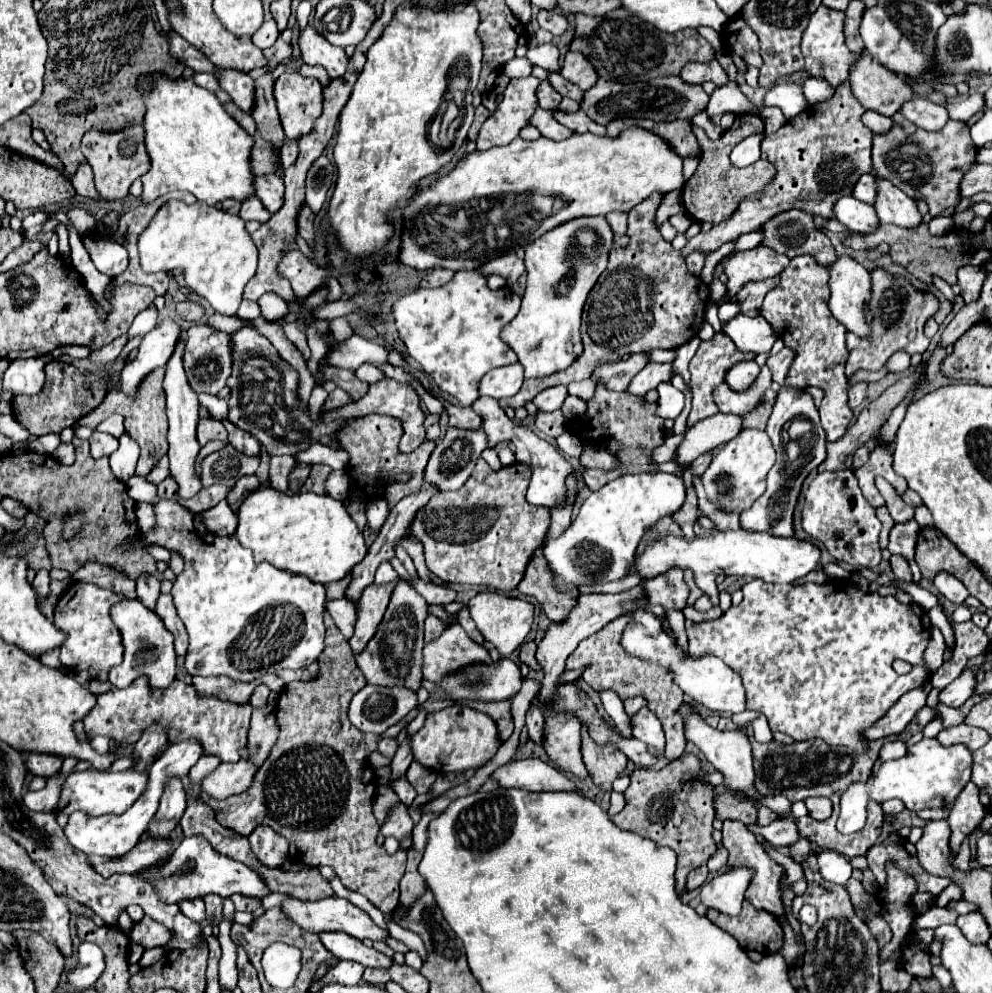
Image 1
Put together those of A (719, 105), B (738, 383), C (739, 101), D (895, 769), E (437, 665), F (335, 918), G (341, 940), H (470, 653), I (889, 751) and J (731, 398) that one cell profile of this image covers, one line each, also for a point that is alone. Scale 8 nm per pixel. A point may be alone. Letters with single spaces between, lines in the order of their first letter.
A C
B
D
E H
F
G
I
J

